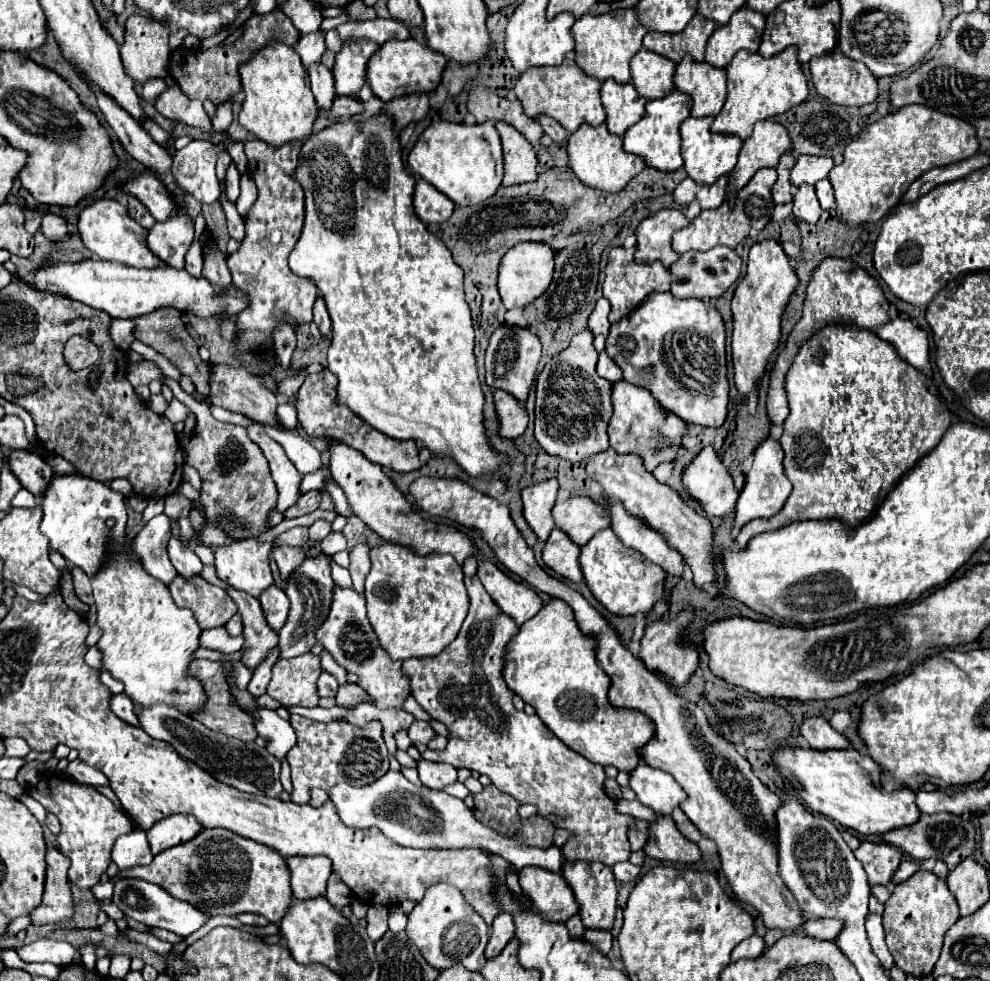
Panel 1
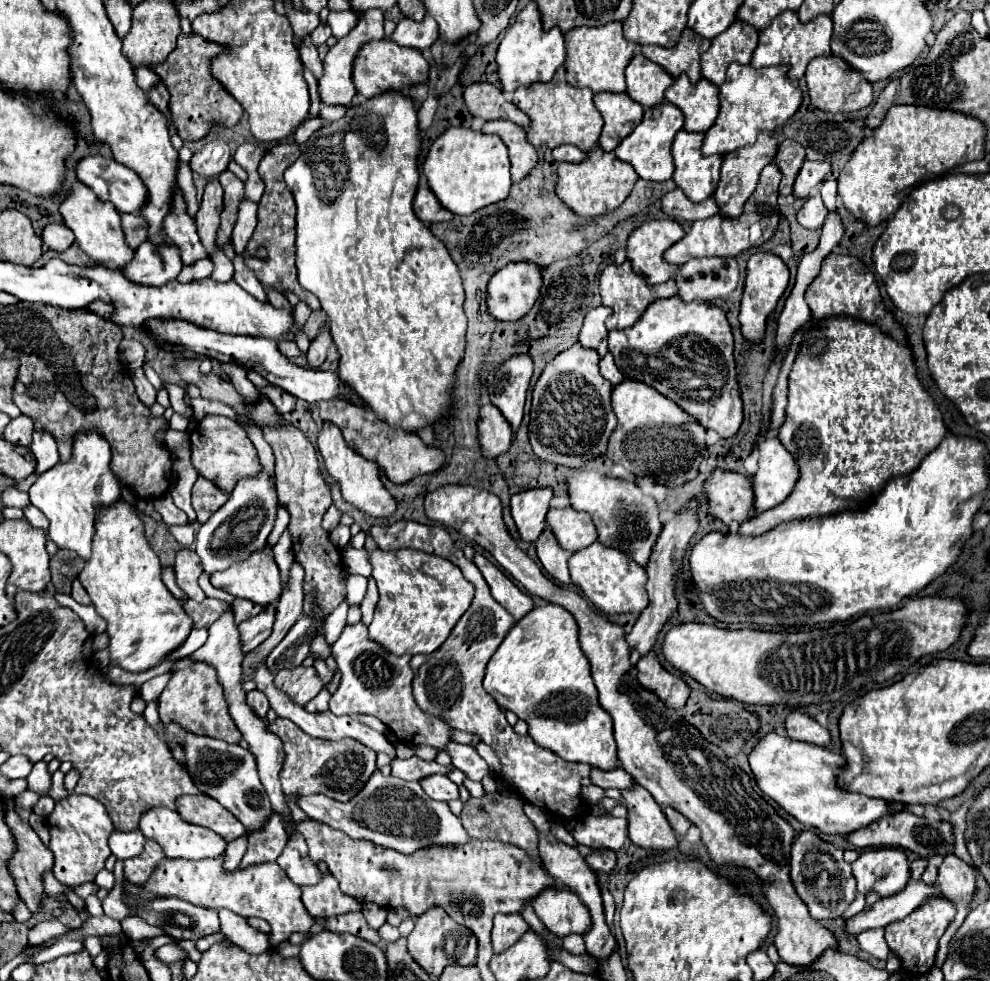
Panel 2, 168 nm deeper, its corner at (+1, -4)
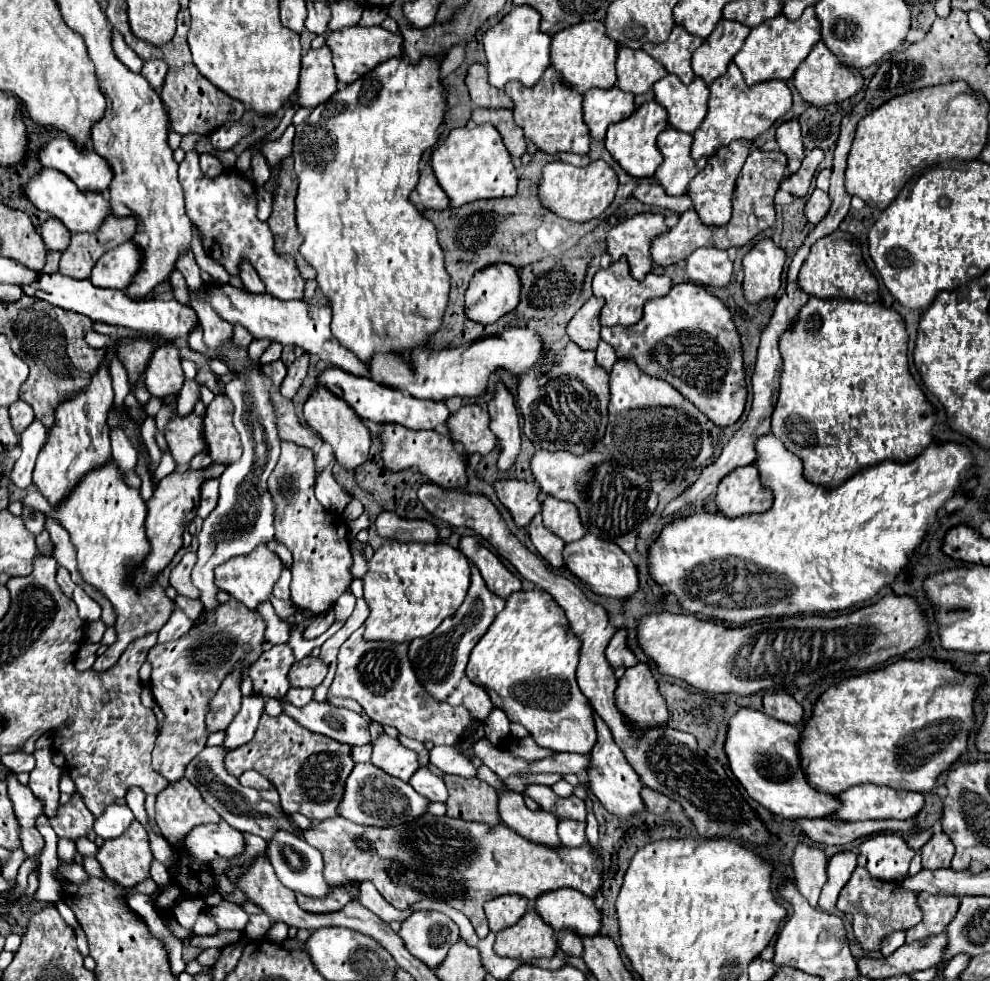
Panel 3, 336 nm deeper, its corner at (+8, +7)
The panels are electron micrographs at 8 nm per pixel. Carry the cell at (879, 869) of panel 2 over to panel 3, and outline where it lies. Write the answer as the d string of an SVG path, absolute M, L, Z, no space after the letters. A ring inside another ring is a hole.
M879 833L867 837L859 847L859 865L873 877L893 881L907 877L909 863L915 851L897 833Z

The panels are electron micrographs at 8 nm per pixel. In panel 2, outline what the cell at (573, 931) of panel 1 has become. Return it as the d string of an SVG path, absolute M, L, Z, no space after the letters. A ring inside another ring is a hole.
M570 934L562 938L562 946L564 950L568 950L570 954L586 954L586 946L580 934Z

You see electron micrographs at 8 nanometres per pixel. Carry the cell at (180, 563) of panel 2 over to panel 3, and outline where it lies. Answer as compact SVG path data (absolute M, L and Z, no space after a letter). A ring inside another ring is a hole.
M185 553L181 563L171 571L171 585L173 589L177 591L177 595L185 595L189 599L199 599L199 589L191 583L191 569L197 561L197 555L195 553Z

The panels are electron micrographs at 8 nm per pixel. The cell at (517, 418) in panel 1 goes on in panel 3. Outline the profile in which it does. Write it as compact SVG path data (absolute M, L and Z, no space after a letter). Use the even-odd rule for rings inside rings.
M463 405L457 413L447 419L447 429L451 439L463 443L467 455L479 453L487 455L493 451L497 437L489 429L489 415L487 409L479 405Z

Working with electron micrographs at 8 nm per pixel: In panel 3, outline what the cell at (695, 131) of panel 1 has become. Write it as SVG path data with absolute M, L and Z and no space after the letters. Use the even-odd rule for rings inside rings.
M671 127L657 137L663 163L659 165L653 177L669 195L683 195L687 191L689 181L707 165L705 157L701 157L699 161L691 157L691 143L691 135Z

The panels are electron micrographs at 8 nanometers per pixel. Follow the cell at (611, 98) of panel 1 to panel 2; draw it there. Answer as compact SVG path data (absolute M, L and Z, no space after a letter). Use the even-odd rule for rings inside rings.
M598 92L594 94L594 104L604 118L604 128L600 134L600 148L614 150L642 120L644 108L636 104L626 92L612 94L612 92Z

